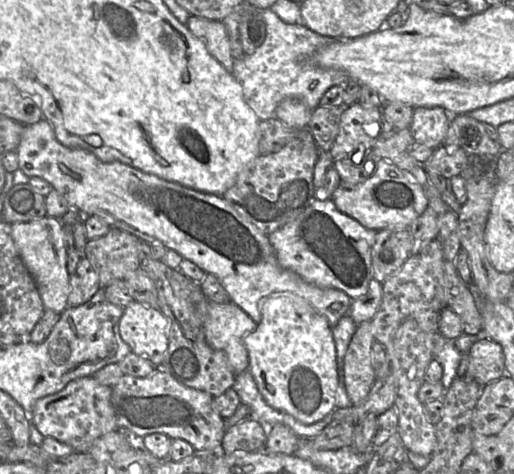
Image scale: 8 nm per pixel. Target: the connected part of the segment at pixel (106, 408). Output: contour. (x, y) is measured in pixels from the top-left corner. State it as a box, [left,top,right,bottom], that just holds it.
[29,376,118,453]

